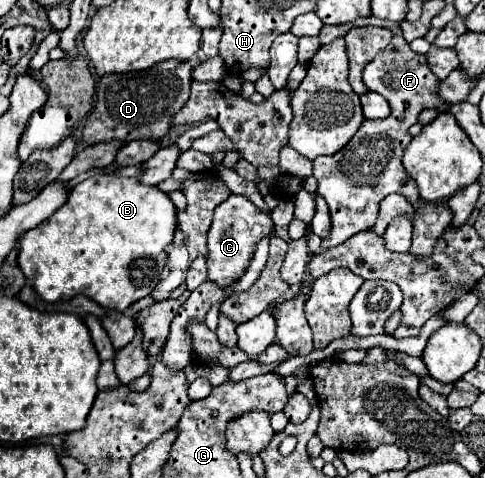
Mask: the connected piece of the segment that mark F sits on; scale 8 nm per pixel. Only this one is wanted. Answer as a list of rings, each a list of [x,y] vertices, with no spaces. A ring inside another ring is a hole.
[[[401,29],[395,31],[391,43],[367,63],[363,71],[363,83],[369,91],[381,93],[391,103],[391,115],[387,119],[363,121],[353,139],[337,155],[321,155],[313,159],[313,177],[317,179],[317,193],[325,197],[331,211],[331,231],[321,241],[323,249],[345,243],[351,235],[371,229],[377,221],[379,203],[391,193],[401,193],[411,205],[419,203],[417,183],[405,173],[401,165],[403,149],[409,145],[409,127],[417,123],[423,109],[433,109],[443,101],[437,95],[439,79],[433,77],[425,55],[413,53],[409,43],[401,37]]]

